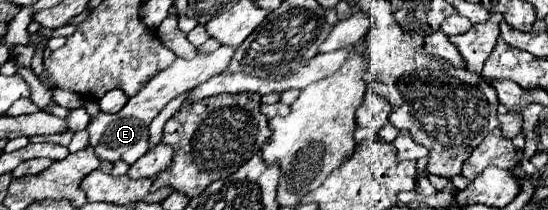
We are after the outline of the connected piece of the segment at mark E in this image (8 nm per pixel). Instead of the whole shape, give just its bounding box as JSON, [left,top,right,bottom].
[88,46,236,164]

